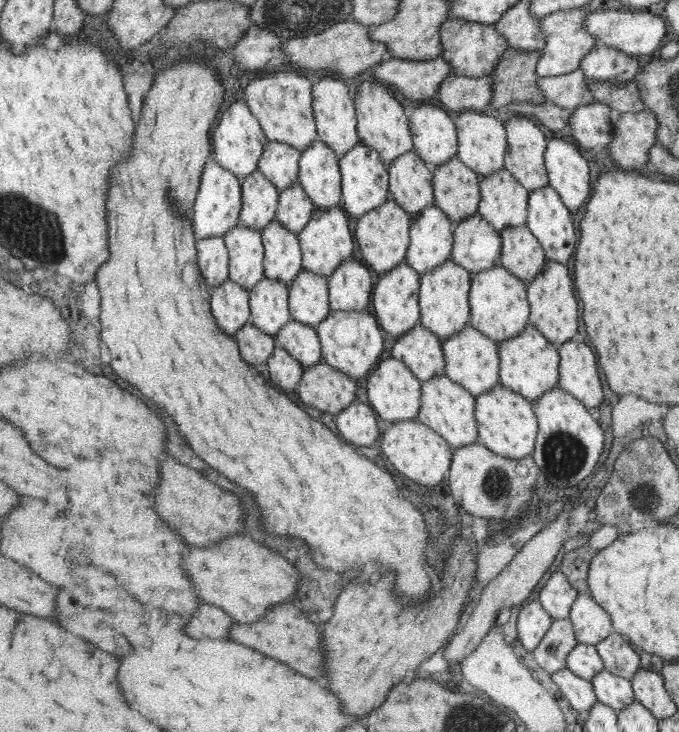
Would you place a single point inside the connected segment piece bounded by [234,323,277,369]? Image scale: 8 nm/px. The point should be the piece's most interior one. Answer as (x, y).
(256, 346)

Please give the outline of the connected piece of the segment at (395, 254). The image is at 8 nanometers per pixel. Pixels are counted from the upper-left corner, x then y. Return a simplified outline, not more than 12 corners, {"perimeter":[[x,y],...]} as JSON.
{"perimeter":[[391,198],[355,218],[358,256],[380,276],[405,262],[410,215]]}

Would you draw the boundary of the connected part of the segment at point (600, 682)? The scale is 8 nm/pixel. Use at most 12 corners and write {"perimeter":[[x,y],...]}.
{"perimeter":[[602,669],[597,700],[620,711],[635,700],[629,680]]}

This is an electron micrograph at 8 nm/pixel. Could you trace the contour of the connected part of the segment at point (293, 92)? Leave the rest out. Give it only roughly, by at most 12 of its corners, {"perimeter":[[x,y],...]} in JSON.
{"perimeter":[[293,68],[260,72],[245,103],[271,141],[317,135],[313,86]]}

